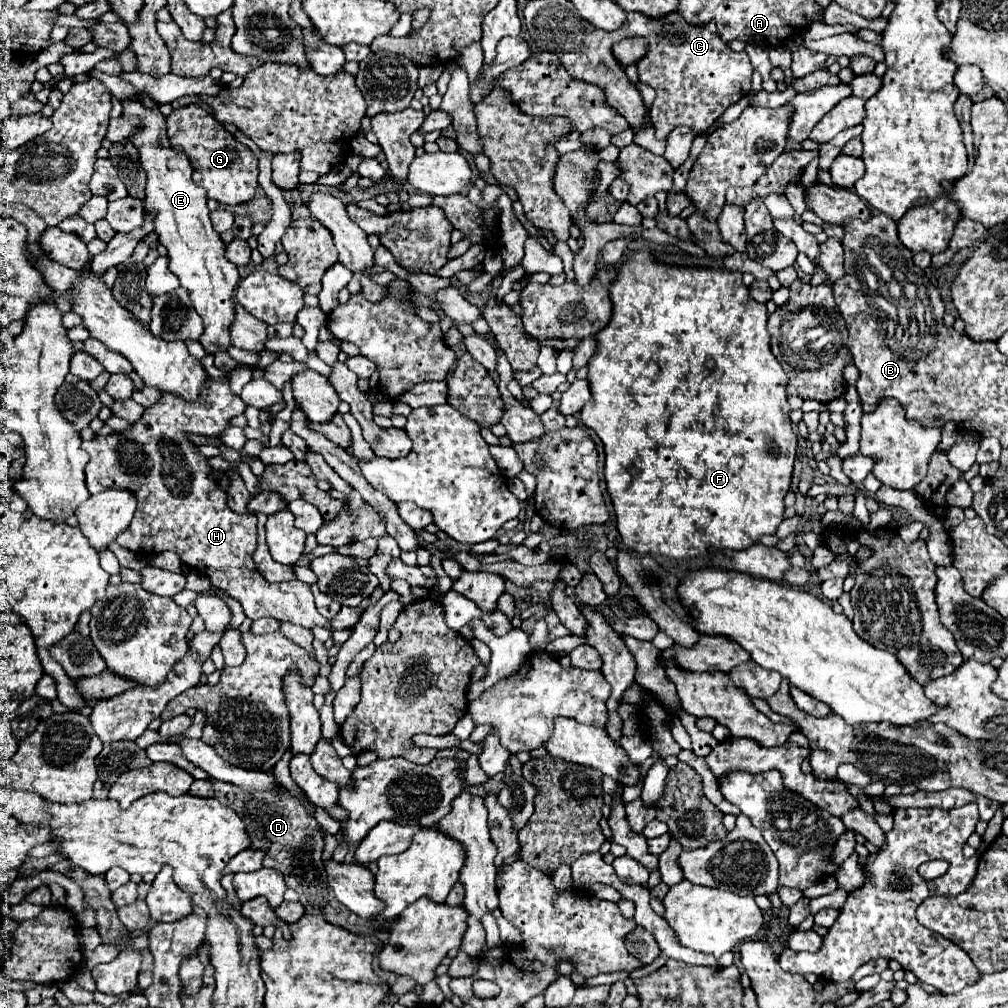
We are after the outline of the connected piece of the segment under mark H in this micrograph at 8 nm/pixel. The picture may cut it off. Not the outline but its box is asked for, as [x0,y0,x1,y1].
[82,380,324,628]

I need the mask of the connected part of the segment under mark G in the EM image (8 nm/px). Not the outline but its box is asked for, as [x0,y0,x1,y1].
[168,104,258,206]

